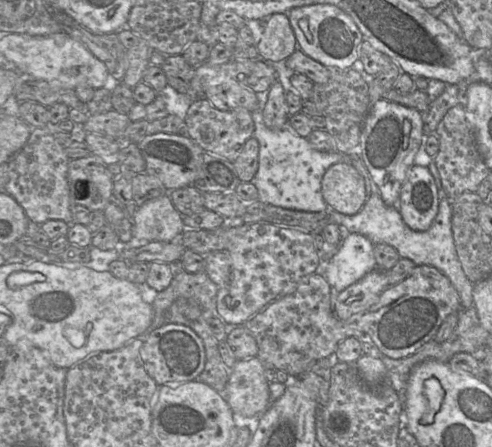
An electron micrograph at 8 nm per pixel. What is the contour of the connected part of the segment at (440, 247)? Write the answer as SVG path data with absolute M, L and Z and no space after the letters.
M434 159L428 169L435 180L440 203L438 213L427 231L411 230L403 221L397 206L387 206L383 202L380 193L372 192L366 199L362 209L355 215L345 215L331 209L329 214L333 223L345 227L349 233L361 234L374 245L390 245L396 249L400 258L410 259L416 266L428 265L437 268L451 281L459 294L461 309L466 310L473 305L474 284L466 277L455 249L450 199L448 199L446 192L442 188Z

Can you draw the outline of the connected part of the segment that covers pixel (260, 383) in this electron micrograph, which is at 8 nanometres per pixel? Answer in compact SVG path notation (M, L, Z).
M258 357L237 360L227 383L227 403L239 419L261 416L271 405L266 366Z

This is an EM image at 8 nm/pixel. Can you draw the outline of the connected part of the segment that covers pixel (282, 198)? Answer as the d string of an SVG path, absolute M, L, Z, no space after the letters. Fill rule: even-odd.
M269 90L256 93L258 107L256 110L251 112L251 116L254 122L253 137L258 141L259 144L258 170L252 181L258 190L258 199L263 203L288 210L304 212L325 212L330 208L322 196L322 178L330 166L344 161L350 162L350 158L348 155L341 154L337 151L332 153L317 151L312 148L307 138L302 138L296 135L287 127L280 130L273 130L268 128L265 125L263 119L263 109L267 103L268 94Z

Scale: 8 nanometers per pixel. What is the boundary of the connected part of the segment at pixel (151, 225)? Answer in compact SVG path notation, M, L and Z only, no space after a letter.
M169 194L146 201L134 214L134 240L173 242L185 229L183 216L174 207Z

